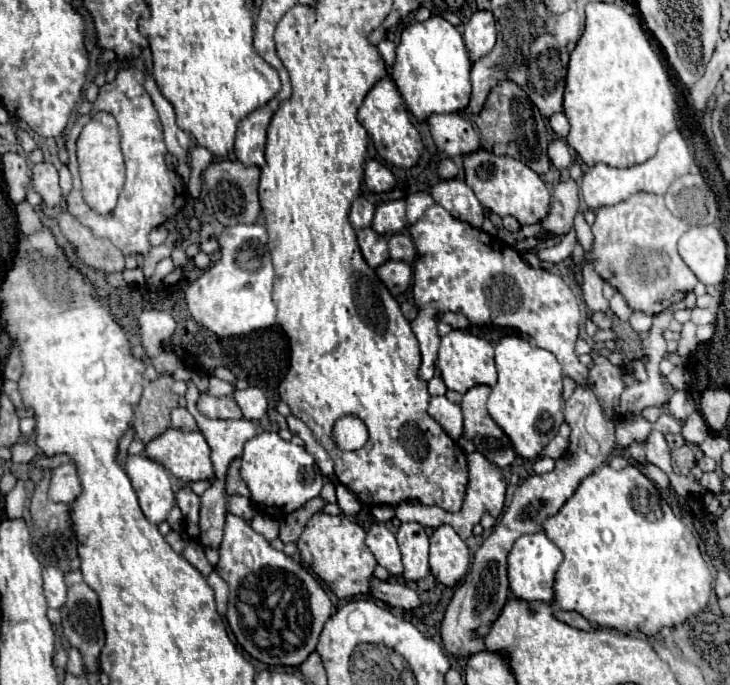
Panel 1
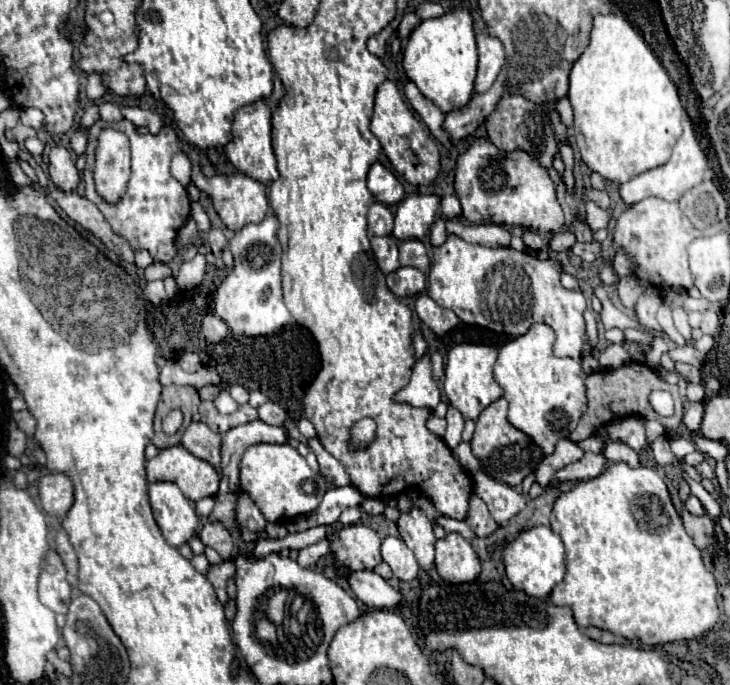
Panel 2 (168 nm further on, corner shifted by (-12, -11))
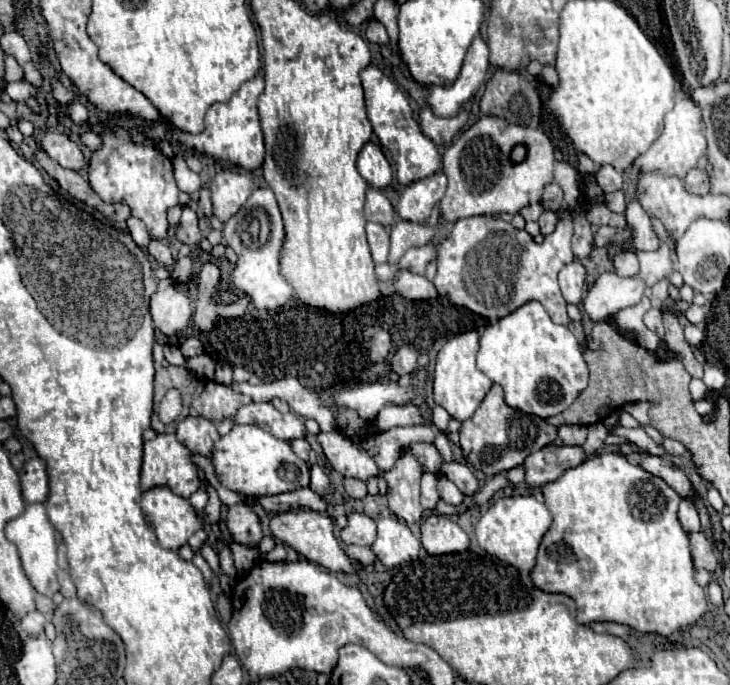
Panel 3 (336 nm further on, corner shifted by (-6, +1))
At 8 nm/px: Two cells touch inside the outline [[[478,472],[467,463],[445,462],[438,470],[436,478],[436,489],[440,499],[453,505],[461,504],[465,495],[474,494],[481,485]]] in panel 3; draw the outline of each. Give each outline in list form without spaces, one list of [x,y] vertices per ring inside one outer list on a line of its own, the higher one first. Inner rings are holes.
[[[445,462],[438,470],[437,475],[447,476],[464,495],[474,494],[481,485],[481,480],[478,483],[478,478],[476,478],[476,476],[480,477],[478,472],[475,472],[467,463]]]
[[[437,475],[436,480],[436,489],[441,500],[444,500],[444,502],[448,504],[461,504],[465,495],[458,490],[456,484],[454,484],[452,480],[449,480],[447,476],[443,475]]]

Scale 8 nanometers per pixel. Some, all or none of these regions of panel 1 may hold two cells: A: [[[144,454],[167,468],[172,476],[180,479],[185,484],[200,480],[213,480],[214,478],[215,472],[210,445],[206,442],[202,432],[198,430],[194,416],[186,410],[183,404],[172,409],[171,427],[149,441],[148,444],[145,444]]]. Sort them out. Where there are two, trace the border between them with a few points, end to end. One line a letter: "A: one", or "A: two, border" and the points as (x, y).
A: two, border (171, 426), (183, 430), (197, 430)

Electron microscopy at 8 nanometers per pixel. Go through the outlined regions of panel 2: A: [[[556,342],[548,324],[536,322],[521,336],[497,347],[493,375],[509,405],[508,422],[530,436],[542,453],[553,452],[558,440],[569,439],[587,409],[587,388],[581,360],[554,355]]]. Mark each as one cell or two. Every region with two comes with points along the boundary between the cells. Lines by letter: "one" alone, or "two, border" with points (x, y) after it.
A: one

